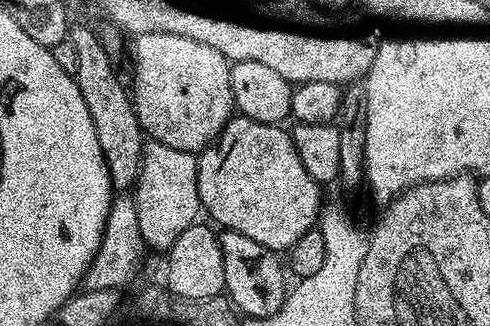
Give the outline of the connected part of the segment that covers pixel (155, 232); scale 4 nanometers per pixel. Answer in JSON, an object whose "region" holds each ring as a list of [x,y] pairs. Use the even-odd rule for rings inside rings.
{"region":[[[152,140],[144,143],[141,152],[141,167],[137,173],[137,185],[131,197],[135,204],[135,212],[139,216],[139,232],[143,232],[143,240],[150,251],[161,250],[167,252],[197,221],[197,214],[202,213],[199,200],[199,186],[197,184],[197,154],[188,154],[177,148],[167,148]]]}

